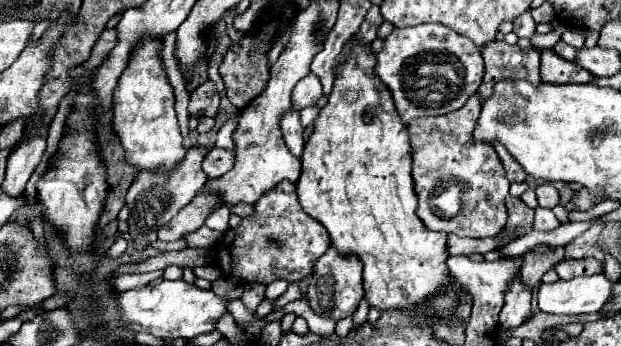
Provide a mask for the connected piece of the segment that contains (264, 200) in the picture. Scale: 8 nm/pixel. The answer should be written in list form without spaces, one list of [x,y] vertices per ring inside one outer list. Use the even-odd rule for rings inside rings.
[[[284,180],[256,202],[252,216],[244,218],[238,228],[224,232],[218,246],[222,248],[216,252],[214,268],[218,268],[222,276],[242,280],[244,284],[268,284],[274,280],[300,282],[308,278],[330,242],[328,230],[300,210],[296,186]],[[270,238],[274,242],[270,242]]]

